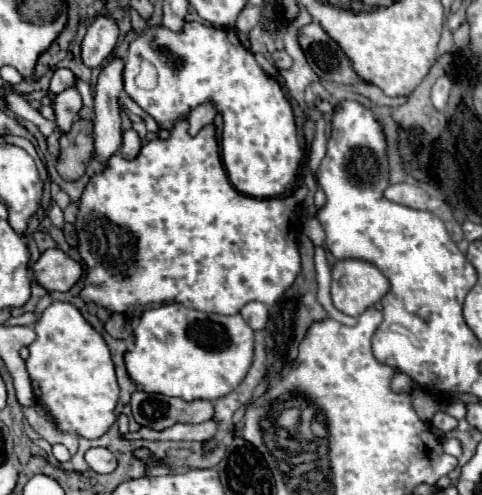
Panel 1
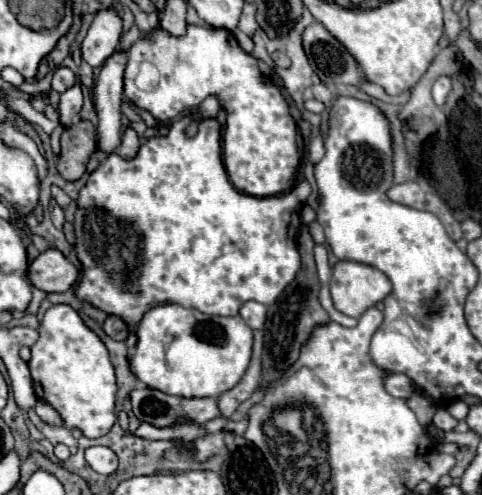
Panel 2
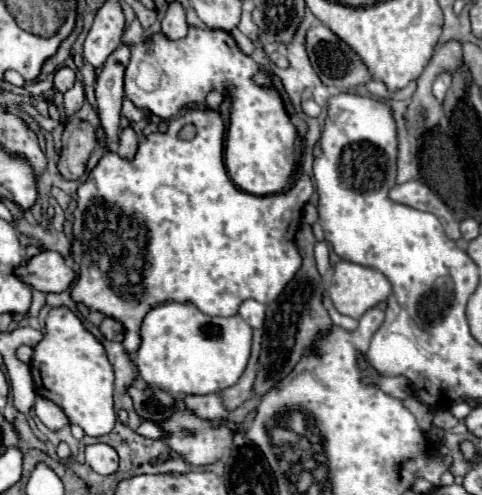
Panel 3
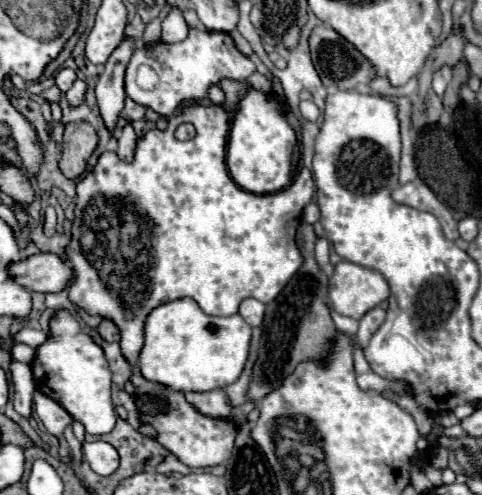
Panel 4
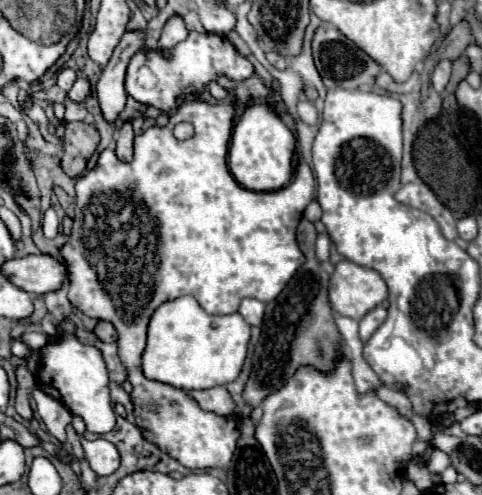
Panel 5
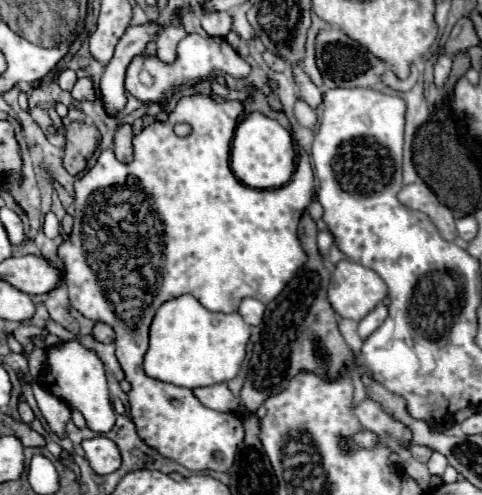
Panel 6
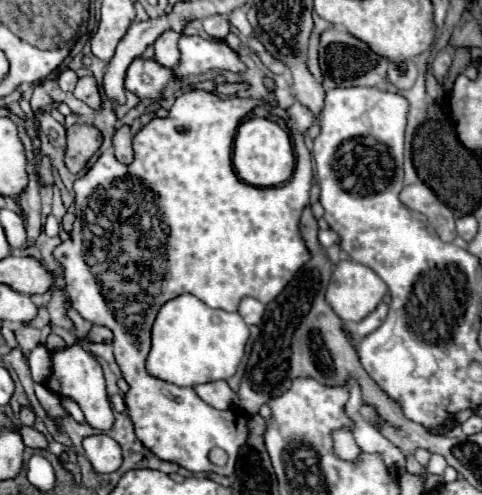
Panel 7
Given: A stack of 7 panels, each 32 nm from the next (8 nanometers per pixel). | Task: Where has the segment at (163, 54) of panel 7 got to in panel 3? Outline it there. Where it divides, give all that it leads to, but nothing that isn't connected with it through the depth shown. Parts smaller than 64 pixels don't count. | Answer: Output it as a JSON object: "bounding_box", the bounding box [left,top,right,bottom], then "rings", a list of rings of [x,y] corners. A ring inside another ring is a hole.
{"bounding_box":[162,4,188,40],"rings":[[[170,4],[164,20],[162,20],[162,34],[168,40],[180,40],[188,32],[188,24],[184,18],[184,8],[180,4]]]}

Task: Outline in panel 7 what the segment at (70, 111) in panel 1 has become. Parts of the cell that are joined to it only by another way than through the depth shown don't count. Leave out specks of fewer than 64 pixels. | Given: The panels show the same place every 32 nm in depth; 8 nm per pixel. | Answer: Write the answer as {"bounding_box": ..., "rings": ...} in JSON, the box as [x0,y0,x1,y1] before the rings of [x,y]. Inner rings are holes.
{"bounding_box":[74,76,102,110],"rings":[[[84,76],[78,80],[76,88],[74,88],[74,96],[82,102],[96,102],[96,110],[102,108],[102,100],[100,100],[100,88],[96,84],[94,76]]]}

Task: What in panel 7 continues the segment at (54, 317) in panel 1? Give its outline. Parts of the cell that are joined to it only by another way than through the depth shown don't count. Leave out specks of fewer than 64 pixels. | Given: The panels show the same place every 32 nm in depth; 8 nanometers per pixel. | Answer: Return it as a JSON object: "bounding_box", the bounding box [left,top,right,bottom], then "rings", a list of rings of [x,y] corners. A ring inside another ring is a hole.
{"bounding_box":[46,344,112,430],"rings":[[[78,344],[64,348],[64,350],[56,350],[52,352],[52,374],[46,382],[46,386],[50,390],[54,390],[58,396],[68,396],[72,400],[76,400],[86,416],[86,422],[98,430],[108,430],[112,426],[112,406],[106,394],[106,384],[104,384],[104,376],[102,376],[102,368],[100,364],[94,360],[92,354],[88,354],[86,350],[82,350]]]}

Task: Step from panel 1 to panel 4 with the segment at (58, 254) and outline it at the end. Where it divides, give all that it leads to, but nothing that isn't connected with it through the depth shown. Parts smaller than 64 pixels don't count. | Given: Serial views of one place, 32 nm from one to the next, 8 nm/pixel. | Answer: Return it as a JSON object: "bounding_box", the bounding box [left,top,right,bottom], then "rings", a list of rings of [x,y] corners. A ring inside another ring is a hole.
{"bounding_box":[8,254,72,292],"rings":[[[36,254],[8,264],[8,274],[30,292],[60,292],[72,278],[70,266],[56,254]]]}

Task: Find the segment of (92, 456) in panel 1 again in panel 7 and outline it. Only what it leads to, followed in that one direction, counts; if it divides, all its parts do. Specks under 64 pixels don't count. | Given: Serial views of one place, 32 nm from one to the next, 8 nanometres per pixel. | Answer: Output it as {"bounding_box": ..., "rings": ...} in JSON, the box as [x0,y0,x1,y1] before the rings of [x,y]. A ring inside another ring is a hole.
{"bounding_box":[84,434,122,474],"rings":[[[92,434],[84,438],[86,458],[92,462],[94,470],[100,474],[116,472],[122,464],[122,448],[108,434]]]}

